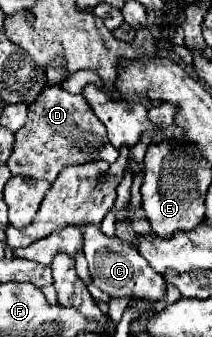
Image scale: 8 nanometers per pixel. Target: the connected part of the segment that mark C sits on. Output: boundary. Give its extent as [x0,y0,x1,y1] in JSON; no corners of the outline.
[83,226,165,304]

